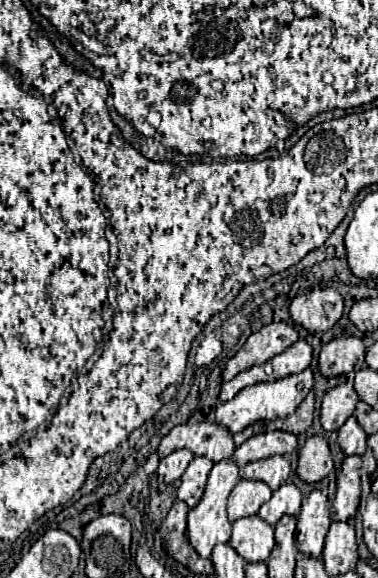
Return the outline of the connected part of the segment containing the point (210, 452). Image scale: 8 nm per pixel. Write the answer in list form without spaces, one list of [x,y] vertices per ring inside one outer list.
[[[183,423],[173,427],[159,443],[157,455],[165,457],[177,449],[189,449],[193,455],[203,455],[213,463],[229,459],[235,451],[233,435],[217,423]]]

